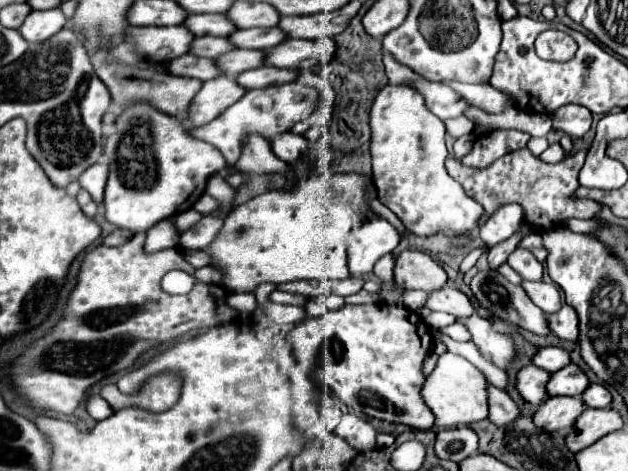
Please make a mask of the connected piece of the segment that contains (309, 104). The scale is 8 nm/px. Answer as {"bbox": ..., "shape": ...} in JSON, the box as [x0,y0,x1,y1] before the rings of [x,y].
{"bbox":[191,81,319,167],"shape":[[[297,81],[293,83],[283,83],[283,85],[273,85],[273,87],[265,87],[265,89],[253,89],[247,91],[237,103],[233,103],[229,109],[225,109],[217,119],[213,119],[211,123],[191,129],[191,137],[201,139],[209,145],[213,145],[215,149],[219,149],[227,161],[227,167],[233,167],[237,163],[237,159],[241,157],[243,151],[243,137],[247,135],[261,135],[267,141],[273,141],[275,135],[281,135],[285,131],[289,131],[295,123],[305,121],[311,117],[311,113],[319,107],[319,91],[315,87],[305,87]]]}

